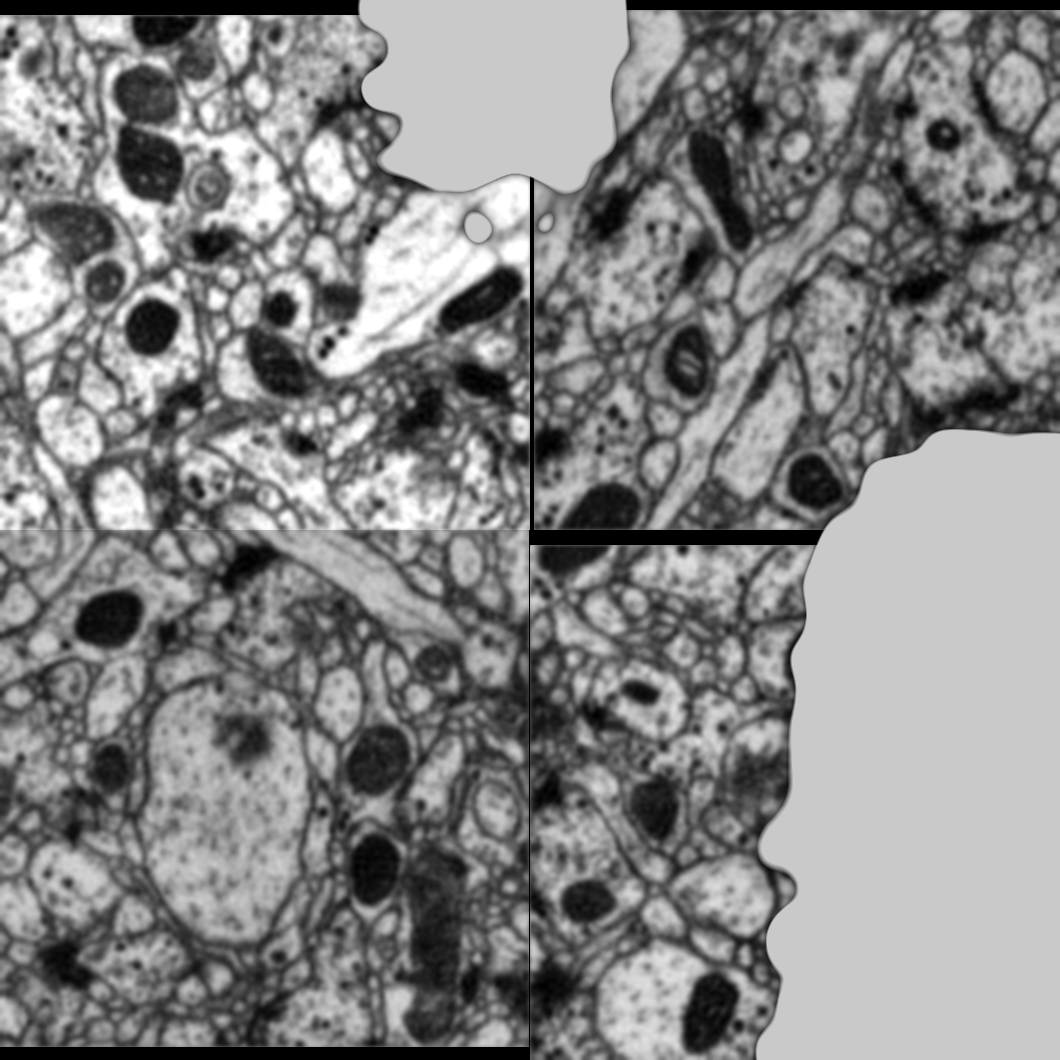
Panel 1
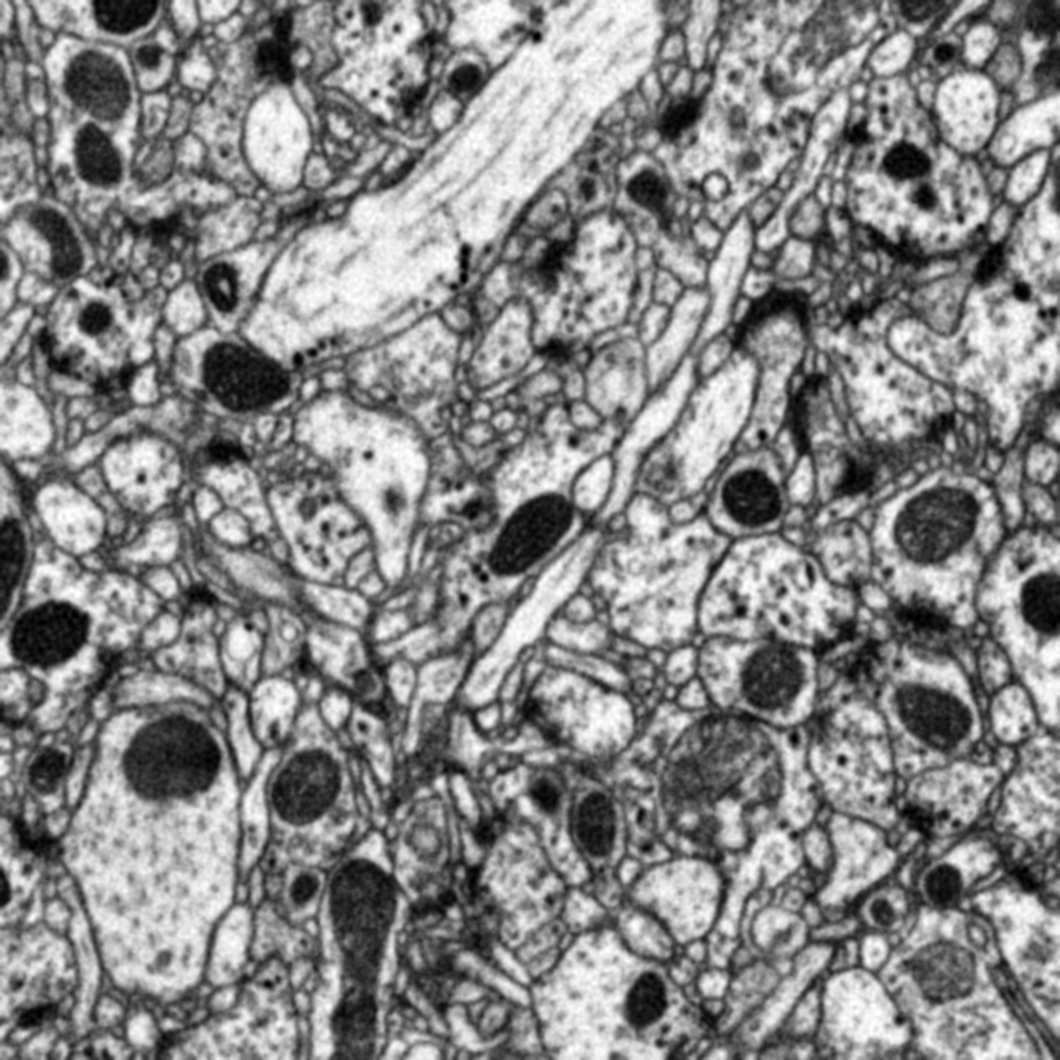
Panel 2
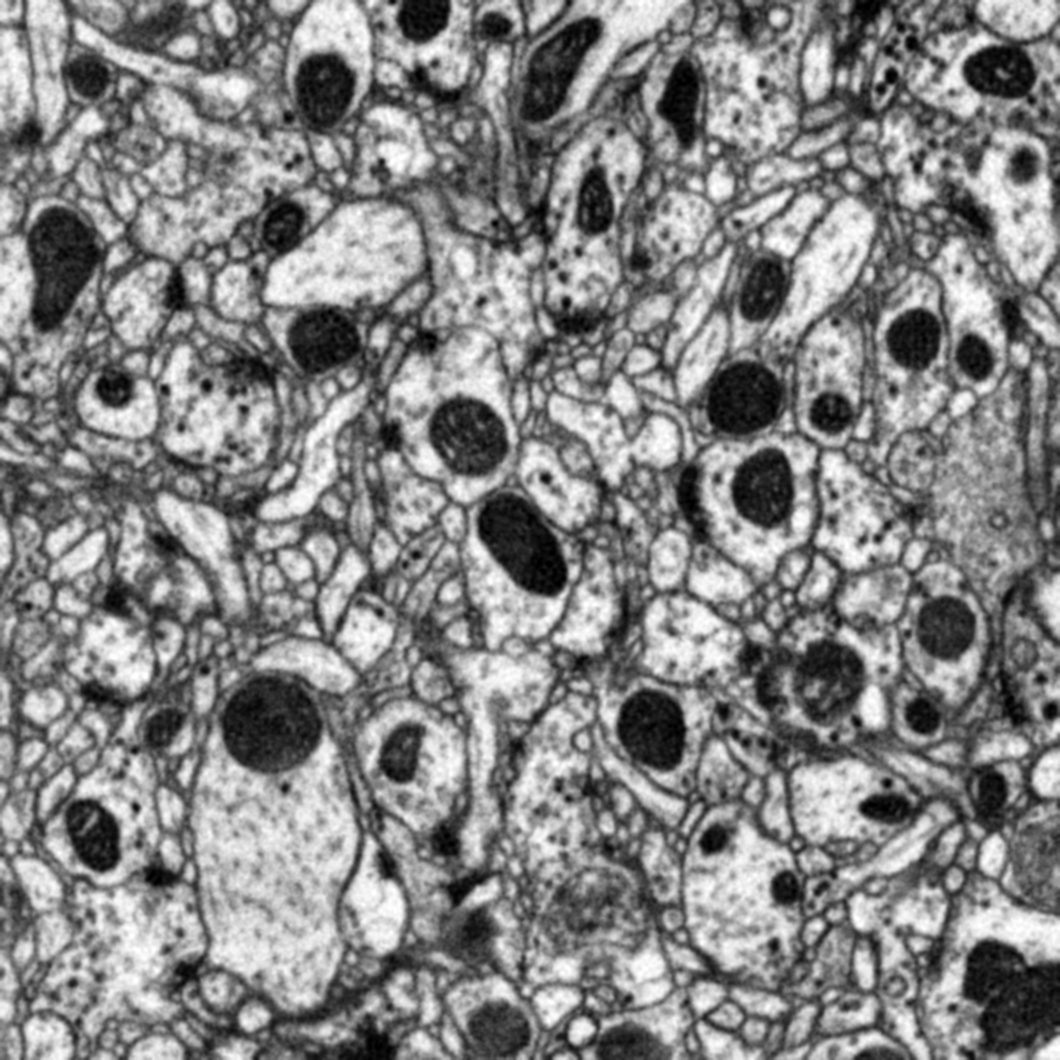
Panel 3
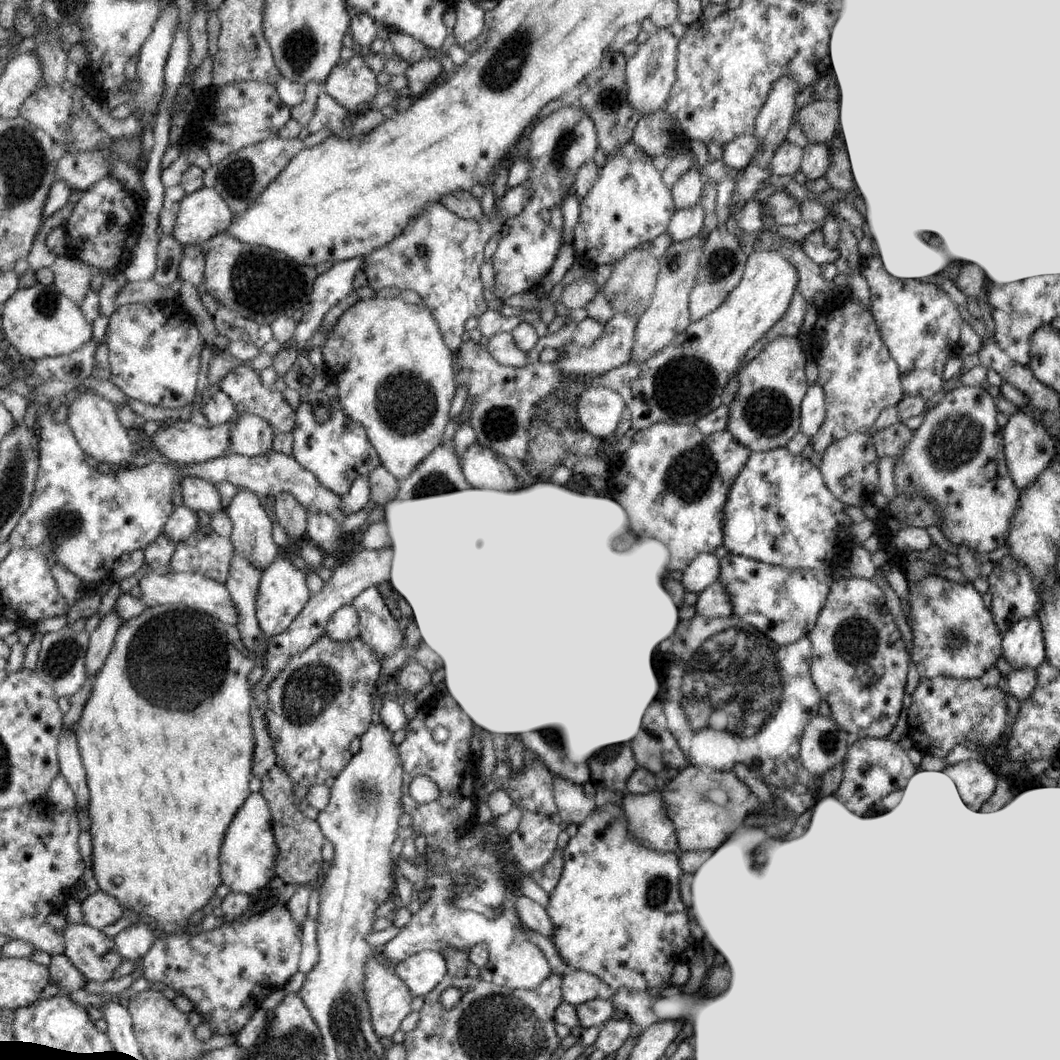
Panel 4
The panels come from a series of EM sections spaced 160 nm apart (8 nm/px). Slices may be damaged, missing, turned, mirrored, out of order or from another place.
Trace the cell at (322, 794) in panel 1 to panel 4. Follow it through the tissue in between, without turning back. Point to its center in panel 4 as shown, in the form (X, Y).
(366, 568)

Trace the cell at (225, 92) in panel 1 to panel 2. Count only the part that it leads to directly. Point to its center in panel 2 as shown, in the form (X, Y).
(157, 105)

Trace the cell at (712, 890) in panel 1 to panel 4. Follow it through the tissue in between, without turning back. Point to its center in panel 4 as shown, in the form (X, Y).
(706, 806)

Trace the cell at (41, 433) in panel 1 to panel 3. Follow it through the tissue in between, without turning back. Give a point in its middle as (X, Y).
(112, 401)

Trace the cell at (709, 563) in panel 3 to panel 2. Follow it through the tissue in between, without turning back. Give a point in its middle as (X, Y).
(592, 638)

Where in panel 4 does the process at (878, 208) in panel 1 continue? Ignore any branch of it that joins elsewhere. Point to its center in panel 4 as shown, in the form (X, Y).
(818, 121)

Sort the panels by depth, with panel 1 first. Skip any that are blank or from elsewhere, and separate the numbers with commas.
1, 2, 4, 3

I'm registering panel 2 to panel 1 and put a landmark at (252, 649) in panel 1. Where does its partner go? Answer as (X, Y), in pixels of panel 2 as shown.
(183, 675)

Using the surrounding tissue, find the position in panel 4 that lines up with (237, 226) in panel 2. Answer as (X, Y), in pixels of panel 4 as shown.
(258, 130)

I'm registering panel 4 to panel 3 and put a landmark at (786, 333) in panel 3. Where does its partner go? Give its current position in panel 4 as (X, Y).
(733, 327)

